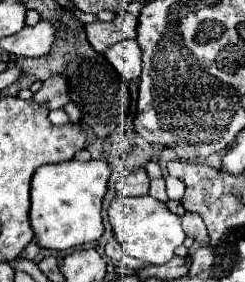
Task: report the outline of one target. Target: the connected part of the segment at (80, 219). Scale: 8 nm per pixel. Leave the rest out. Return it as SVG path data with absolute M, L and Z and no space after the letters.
M68 160L60 164L40 166L32 176L30 188L30 220L34 236L42 248L68 250L94 242L102 236L102 198L108 190L108 180L112 174L112 164L106 160Z

